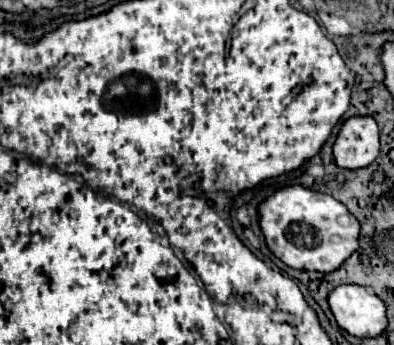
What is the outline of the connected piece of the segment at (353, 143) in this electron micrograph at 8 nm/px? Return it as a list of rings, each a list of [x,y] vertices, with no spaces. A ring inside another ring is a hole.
[[[352,116],[344,122],[336,144],[334,158],[342,168],[368,166],[378,156],[378,126],[368,116]]]

